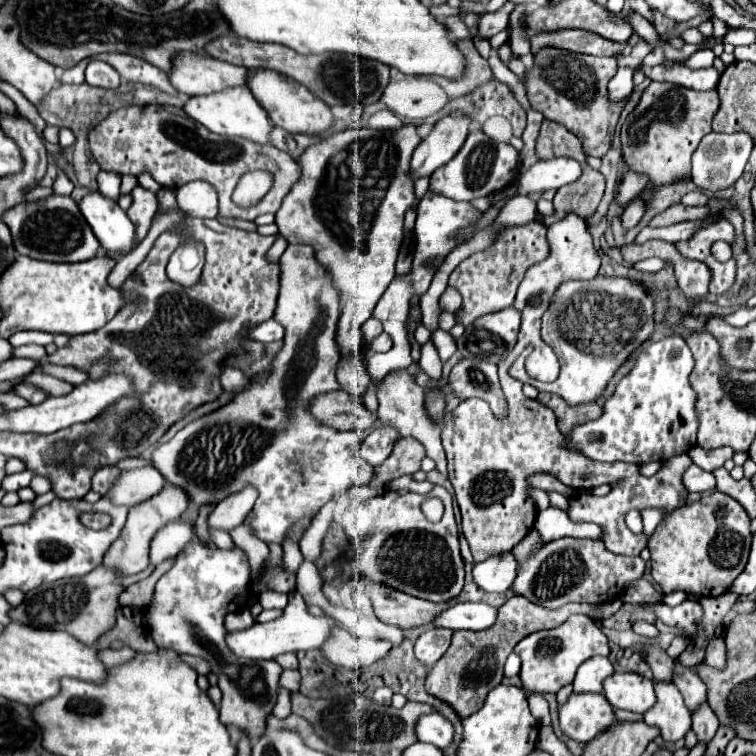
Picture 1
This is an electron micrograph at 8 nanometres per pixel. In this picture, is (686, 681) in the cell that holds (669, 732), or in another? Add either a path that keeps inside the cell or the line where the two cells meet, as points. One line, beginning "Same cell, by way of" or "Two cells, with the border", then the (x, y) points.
Two cells, with the border (673, 682), (676, 685), (676, 688), (679, 689), (679, 691), (681, 692), (685, 705), (692, 714)

